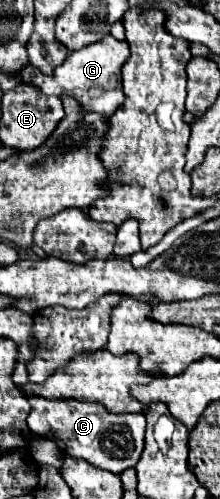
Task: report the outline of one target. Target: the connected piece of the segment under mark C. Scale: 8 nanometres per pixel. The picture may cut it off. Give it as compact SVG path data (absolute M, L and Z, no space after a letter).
M27 396L27 400L31 404L31 412L27 416L29 430L43 438L57 440L57 444L61 444L59 448L67 444L67 454L115 474L121 474L123 470L137 464L145 436L143 414L111 414L99 402L85 402L75 398L47 400L41 396Z

